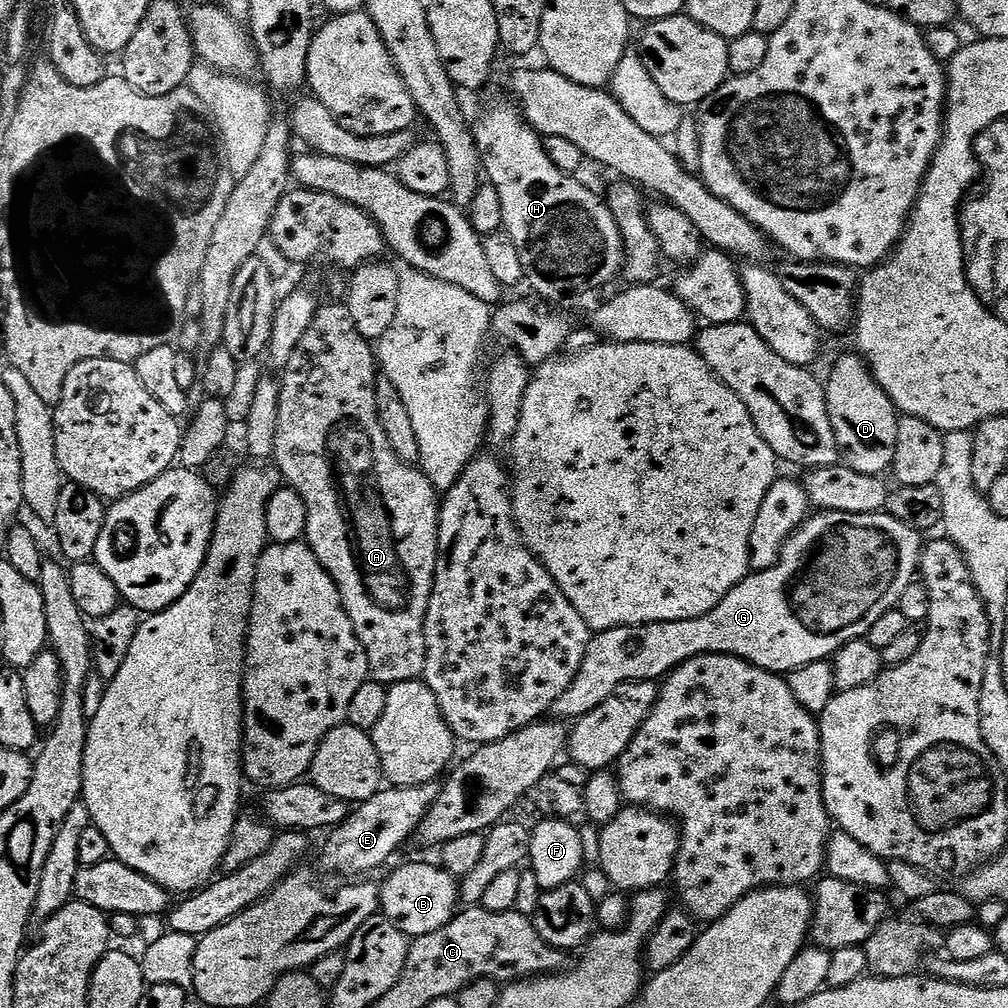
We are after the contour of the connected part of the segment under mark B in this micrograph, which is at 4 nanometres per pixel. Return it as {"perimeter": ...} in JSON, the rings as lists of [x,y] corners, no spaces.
{"perimeter":[[[439,863],[404,864],[385,878],[379,890],[380,912],[409,938],[442,930],[442,926],[451,922],[462,904],[462,888],[457,877],[449,874]]]}

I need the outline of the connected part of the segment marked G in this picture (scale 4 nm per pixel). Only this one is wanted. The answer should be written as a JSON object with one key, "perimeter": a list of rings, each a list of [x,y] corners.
{"perimeter":[[[831,510],[817,511],[815,514],[809,515],[808,519],[796,529],[796,533],[785,542],[784,549],[780,551],[780,561],[774,567],[770,570],[752,572],[741,584],[734,586],[734,590],[730,590],[730,594],[726,594],[726,598],[722,598],[722,602],[718,602],[718,606],[714,606],[714,610],[710,610],[710,614],[702,614],[702,618],[686,618],[682,622],[631,624],[630,626],[611,628],[605,632],[595,633],[586,650],[586,658],[582,658],[582,666],[578,670],[574,682],[564,691],[562,698],[558,698],[554,702],[551,715],[564,722],[575,722],[581,716],[590,714],[590,710],[602,706],[602,702],[606,702],[606,698],[610,698],[610,694],[614,694],[614,690],[618,690],[618,686],[639,680],[659,681],[661,678],[667,677],[668,673],[673,672],[678,666],[682,666],[687,660],[693,660],[699,656],[737,656],[750,661],[754,666],[765,668],[767,672],[777,674],[791,674],[802,666],[810,666],[810,662],[835,657],[836,651],[842,646],[846,646],[852,640],[865,639],[874,624],[878,622],[878,618],[899,605],[902,590],[906,590],[906,586],[910,586],[917,579],[921,555],[921,533],[915,532],[913,528],[902,522],[898,522],[898,518],[889,516],[887,511],[871,512],[870,514],[850,514],[849,512]]]}

